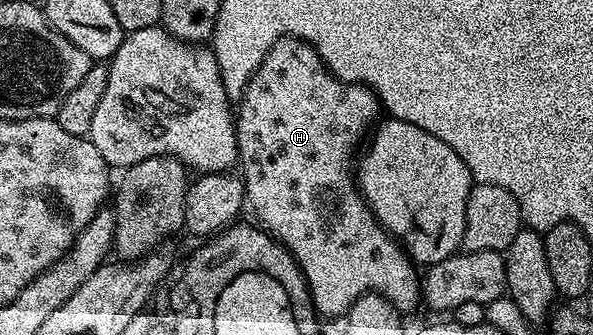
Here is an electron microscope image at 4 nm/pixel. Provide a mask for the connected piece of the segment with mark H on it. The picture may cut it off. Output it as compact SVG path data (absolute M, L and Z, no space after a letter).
M288 37L275 41L271 45L271 49L263 57L259 69L255 69L255 73L249 78L249 83L241 92L240 100L235 107L239 174L245 185L245 198L248 206L250 208L253 206L254 213L262 219L260 222L264 224L269 234L280 239L281 244L297 258L297 263L301 267L306 281L309 282L309 291L313 294L313 303L322 316L329 315L325 317L344 316L352 307L354 301L366 293L382 295L384 299L389 300L402 313L408 313L416 303L419 303L423 295L423 283L419 278L418 268L413 260L406 255L404 247L373 216L373 210L369 208L369 204L366 203L365 197L361 193L361 188L357 186L355 156L362 144L366 142L371 128L378 122L379 114L377 115L377 111L379 112L379 100L371 88L364 87L362 83L345 83L343 80L335 78L325 68L324 61L312 45L301 39L290 39Z

